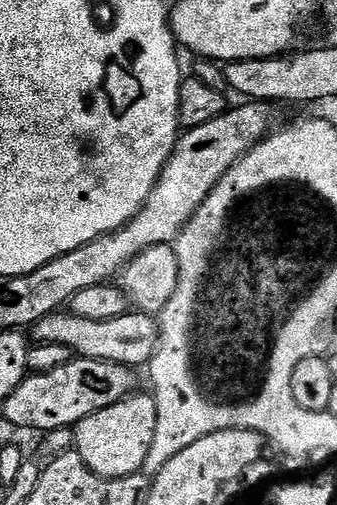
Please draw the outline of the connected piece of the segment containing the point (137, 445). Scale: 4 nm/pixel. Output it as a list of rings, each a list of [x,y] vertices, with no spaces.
[[[131,394],[104,410],[96,410],[96,414],[88,414],[88,418],[73,427],[73,451],[84,458],[88,470],[106,480],[139,475],[148,446],[152,446],[152,434],[156,430],[156,402],[153,395],[138,395]]]

